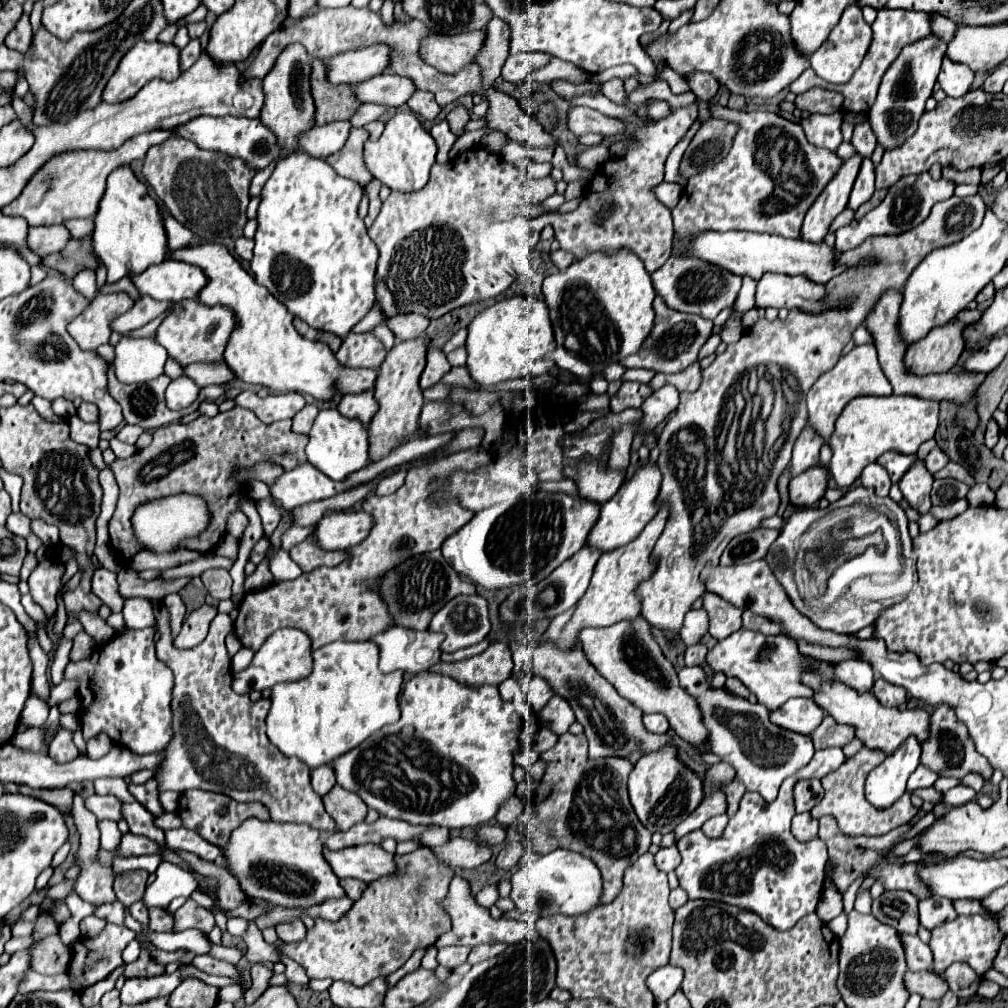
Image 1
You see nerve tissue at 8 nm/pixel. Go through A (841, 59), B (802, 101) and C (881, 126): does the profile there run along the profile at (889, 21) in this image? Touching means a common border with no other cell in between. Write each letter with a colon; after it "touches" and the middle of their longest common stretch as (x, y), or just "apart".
A: touches (853, 72)
B: touches (825, 89)
C: touches (889, 66)

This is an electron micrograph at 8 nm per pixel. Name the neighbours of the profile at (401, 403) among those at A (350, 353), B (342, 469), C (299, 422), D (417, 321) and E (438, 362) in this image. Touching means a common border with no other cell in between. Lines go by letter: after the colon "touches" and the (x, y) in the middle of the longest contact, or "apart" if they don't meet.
A: touches (382, 361)
B: touches (368, 446)
C: apart
D: touches (410, 339)
E: touches (423, 368)

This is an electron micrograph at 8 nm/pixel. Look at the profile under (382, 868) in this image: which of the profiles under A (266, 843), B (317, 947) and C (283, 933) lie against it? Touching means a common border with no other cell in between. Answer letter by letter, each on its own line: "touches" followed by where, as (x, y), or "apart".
A: touches (329, 864)
B: touches (388, 875)
C: apart

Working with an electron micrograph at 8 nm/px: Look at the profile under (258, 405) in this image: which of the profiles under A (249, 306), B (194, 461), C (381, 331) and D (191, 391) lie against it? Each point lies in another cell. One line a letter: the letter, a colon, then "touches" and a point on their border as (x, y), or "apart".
A: touches (288, 392)
B: touches (259, 418)
C: apart
D: apart

